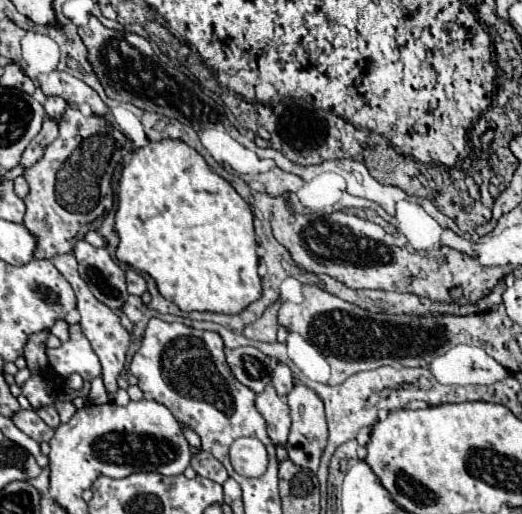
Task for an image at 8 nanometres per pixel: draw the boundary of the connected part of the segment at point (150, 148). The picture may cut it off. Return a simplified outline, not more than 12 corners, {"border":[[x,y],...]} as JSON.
{"border":[[181,140],[131,154],[117,260],[183,312],[261,298],[249,204]]}

